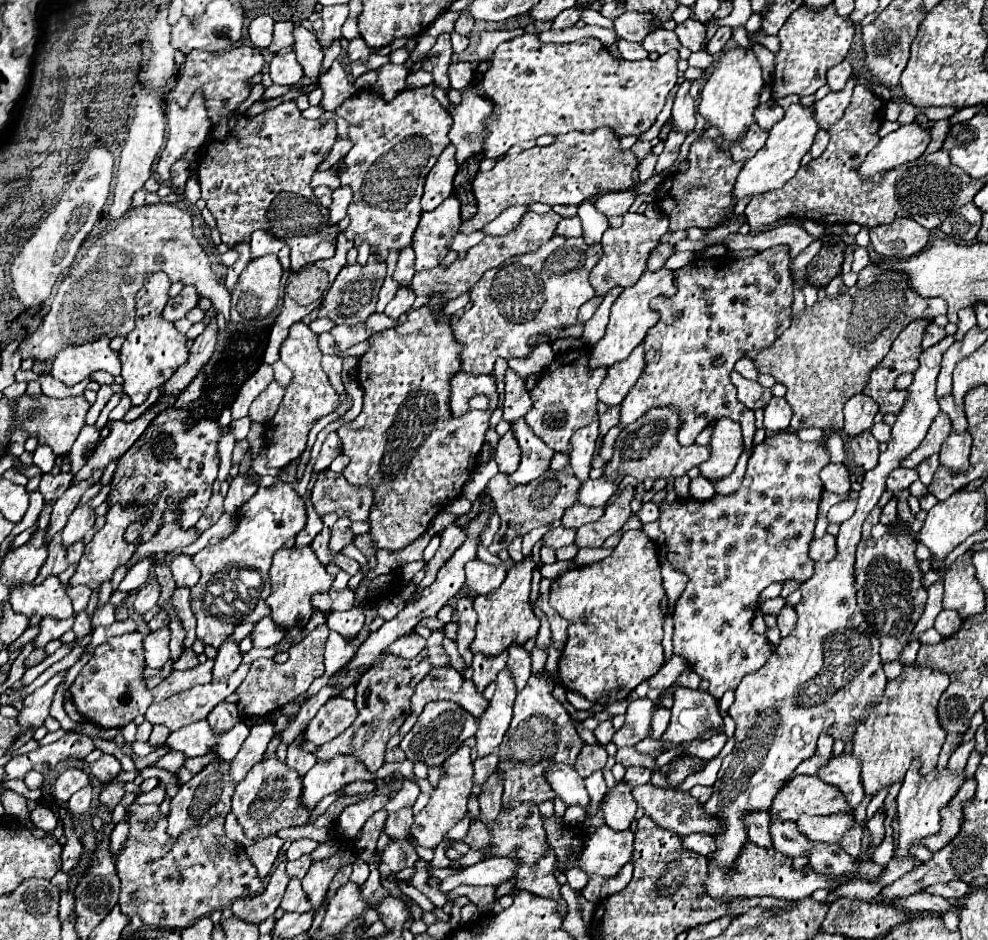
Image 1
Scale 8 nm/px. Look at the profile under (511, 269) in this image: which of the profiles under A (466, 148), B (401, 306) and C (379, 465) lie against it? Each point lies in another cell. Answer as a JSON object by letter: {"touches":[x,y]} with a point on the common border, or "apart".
{"A":"apart","B":"apart","C":{"touches":[458,340]}}

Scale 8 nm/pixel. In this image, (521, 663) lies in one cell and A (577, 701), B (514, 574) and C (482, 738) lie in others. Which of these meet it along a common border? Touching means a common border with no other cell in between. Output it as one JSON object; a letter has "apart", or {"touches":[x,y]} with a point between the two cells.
{"A":"apart","B":{"touches":[515,644]},"C":{"touches":[513,678]}}

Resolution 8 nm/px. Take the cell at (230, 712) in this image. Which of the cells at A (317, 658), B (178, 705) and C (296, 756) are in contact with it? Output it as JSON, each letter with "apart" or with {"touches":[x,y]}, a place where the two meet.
{"A":{"touches":[238,711]},"B":{"touches":[212,709]},"C":"apart"}

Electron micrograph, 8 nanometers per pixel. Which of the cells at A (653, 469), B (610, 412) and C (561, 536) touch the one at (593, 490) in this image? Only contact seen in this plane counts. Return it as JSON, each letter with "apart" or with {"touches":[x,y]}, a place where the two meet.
{"A":{"touches":[608,479]},"B":"apart","C":"apart"}

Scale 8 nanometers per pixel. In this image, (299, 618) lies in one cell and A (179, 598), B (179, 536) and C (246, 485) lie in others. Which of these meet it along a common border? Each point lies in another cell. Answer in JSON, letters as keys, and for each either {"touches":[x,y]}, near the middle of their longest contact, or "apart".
{"A":"apart","B":"apart","C":"apart"}

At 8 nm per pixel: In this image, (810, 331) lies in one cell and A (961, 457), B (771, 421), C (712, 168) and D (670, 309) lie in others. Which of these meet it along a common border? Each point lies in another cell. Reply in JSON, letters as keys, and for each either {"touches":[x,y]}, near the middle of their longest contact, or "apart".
{"A":"apart","B":{"touches":[791,411]},"C":"apart","D":{"touches":[774,341]}}

